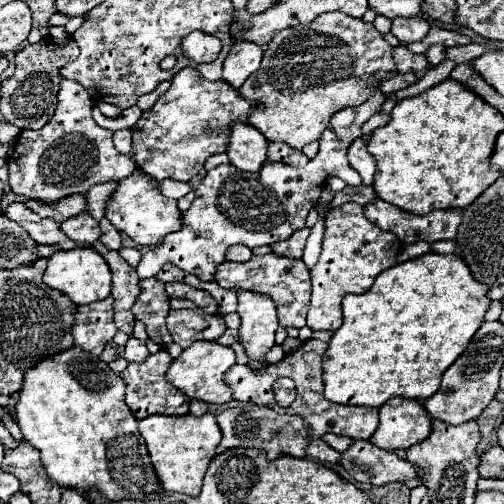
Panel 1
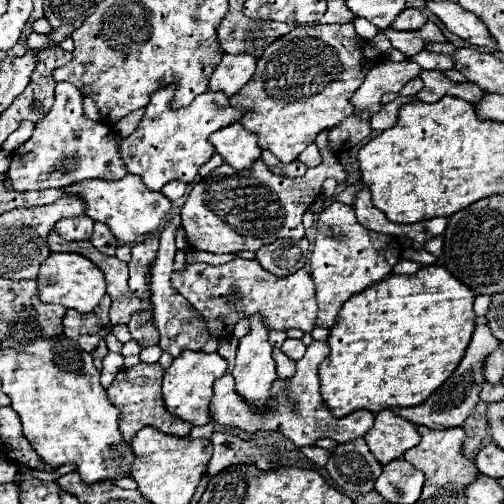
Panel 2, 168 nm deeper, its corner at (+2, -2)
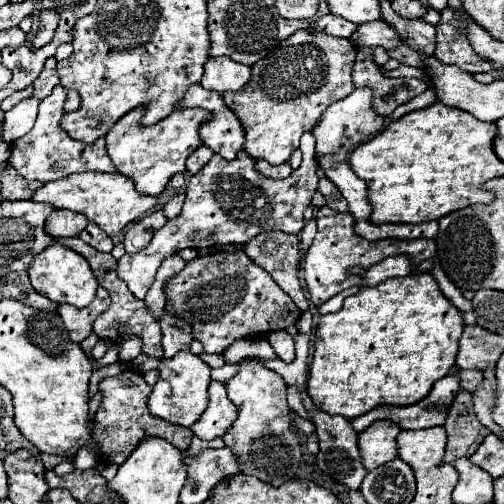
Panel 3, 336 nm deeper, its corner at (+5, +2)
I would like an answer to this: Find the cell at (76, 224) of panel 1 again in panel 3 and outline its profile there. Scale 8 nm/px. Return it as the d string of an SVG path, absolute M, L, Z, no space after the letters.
M54 210L46 222L44 230L52 238L62 238L62 236L78 236L86 228L88 220L72 210Z

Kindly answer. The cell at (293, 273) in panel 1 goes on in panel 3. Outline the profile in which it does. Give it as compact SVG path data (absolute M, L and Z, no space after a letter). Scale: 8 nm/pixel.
M244 250L216 252L190 260L184 270L174 274L166 286L168 312L192 326L192 336L202 342L206 352L224 354L224 350L242 338L254 334L270 334L284 330L300 318L298 306L272 280L272 276L256 266Z

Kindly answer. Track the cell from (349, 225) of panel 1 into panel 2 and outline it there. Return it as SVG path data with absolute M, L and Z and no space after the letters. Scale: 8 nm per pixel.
M331 202L327 208L323 208L317 220L315 246L309 260L319 302L319 314L315 324L331 330L333 324L337 324L337 314L345 304L345 300L355 292L361 292L367 286L389 276L391 268L399 262L401 252L403 248L395 236L379 234L359 224L353 206Z

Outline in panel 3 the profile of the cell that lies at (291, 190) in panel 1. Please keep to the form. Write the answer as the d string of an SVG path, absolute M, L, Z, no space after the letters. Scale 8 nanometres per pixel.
M306 132L302 136L304 160L298 170L294 170L286 180L264 178L256 168L254 160L240 150L234 160L224 160L214 154L212 160L190 178L186 188L186 202L182 212L168 220L164 228L152 238L152 242L138 254L124 254L118 260L118 276L128 284L136 298L144 298L150 290L156 268L168 256L182 248L208 248L216 244L246 244L262 230L280 230L288 234L300 234L304 228L304 210L310 206L312 196L318 186L316 160L314 160L314 136Z

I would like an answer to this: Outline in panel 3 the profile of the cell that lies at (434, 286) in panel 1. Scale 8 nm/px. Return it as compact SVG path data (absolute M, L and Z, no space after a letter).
M408 274L404 278L388 278L376 286L362 286L354 296L348 296L344 300L342 310L338 310L336 314L326 314L320 318L318 326L316 326L316 334L314 334L314 354L312 354L312 364L308 370L308 396L312 398L314 406L326 414L340 414L348 420L362 416L366 412L370 412L376 406L382 404L390 404L390 406L412 406L416 402L420 402L422 398L428 396L428 392L432 390L434 382L444 378L446 374L450 374L456 366L456 354L458 354L458 340L460 334L464 330L464 320L462 320L462 312L450 304L450 300L440 292L436 280L432 278L432 274Z

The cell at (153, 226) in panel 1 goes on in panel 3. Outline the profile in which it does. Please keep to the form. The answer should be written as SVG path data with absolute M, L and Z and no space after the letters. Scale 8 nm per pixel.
M84 172L84 174L70 174L60 180L46 182L42 188L38 188L32 196L34 202L50 204L58 210L72 210L84 214L90 222L98 224L108 236L116 236L126 224L142 218L146 212L150 212L158 198L154 196L142 196L126 176L114 174L98 174L98 172Z

